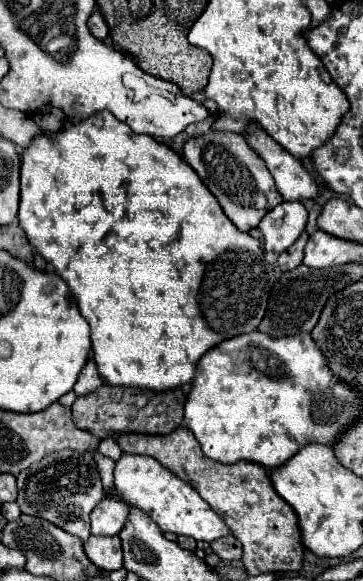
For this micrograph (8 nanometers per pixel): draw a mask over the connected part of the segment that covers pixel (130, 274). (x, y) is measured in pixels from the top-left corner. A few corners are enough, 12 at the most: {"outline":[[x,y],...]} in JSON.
{"outline":[[110,112],[34,138],[20,226],[112,386],[176,390],[274,270]]}

